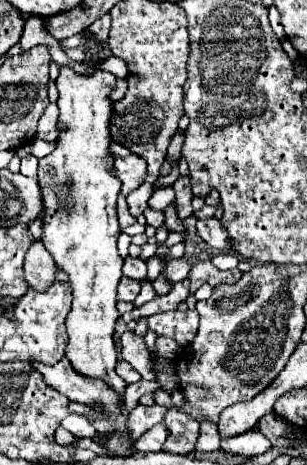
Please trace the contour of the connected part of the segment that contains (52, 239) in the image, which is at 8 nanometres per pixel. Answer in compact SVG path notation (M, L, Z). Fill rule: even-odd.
M62 66L56 80L60 120L68 130L58 134L56 150L40 160L38 182L44 196L42 242L52 254L56 266L64 270L72 286L72 310L66 318L68 346L66 358L74 370L88 378L106 382L124 398L126 382L116 374L118 352L114 344L114 324L120 316L116 308L116 286L122 278L124 260L118 254L116 240L120 226L116 218L116 196L120 180L112 174L110 146L110 116L112 102L108 94L114 90L116 76L96 70L90 76L80 76L72 68Z

